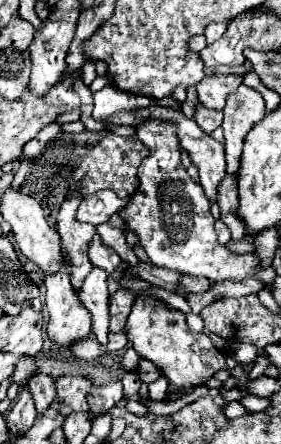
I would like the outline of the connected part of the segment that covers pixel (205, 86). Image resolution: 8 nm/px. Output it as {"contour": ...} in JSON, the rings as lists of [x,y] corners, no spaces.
{"contour":[[[207,74],[201,82],[195,84],[197,88],[197,98],[203,106],[223,110],[225,98],[235,86],[241,84],[241,76],[237,74]]]}

